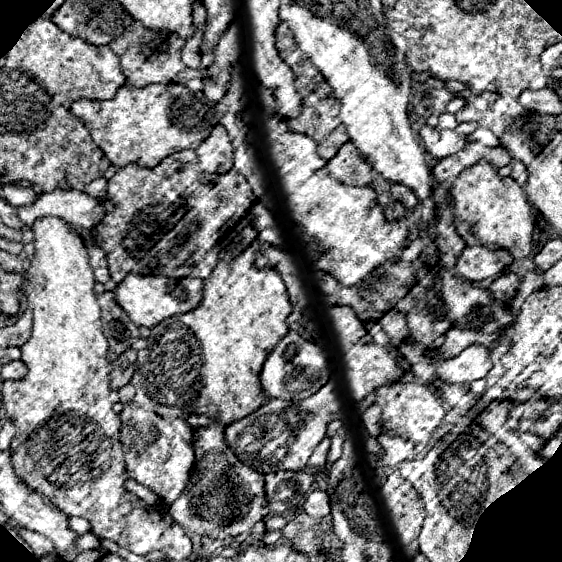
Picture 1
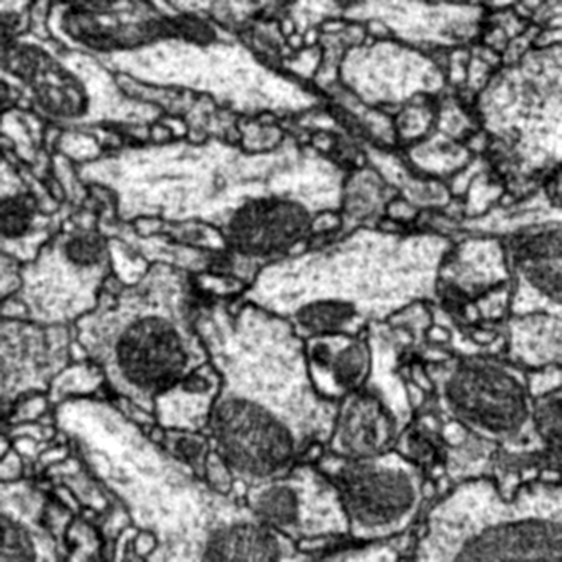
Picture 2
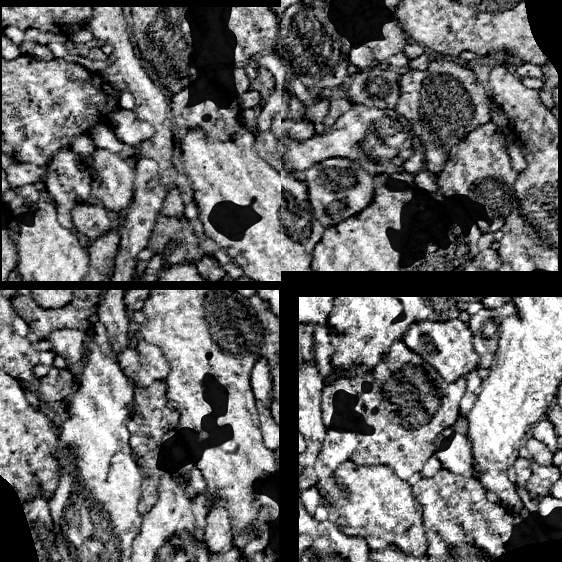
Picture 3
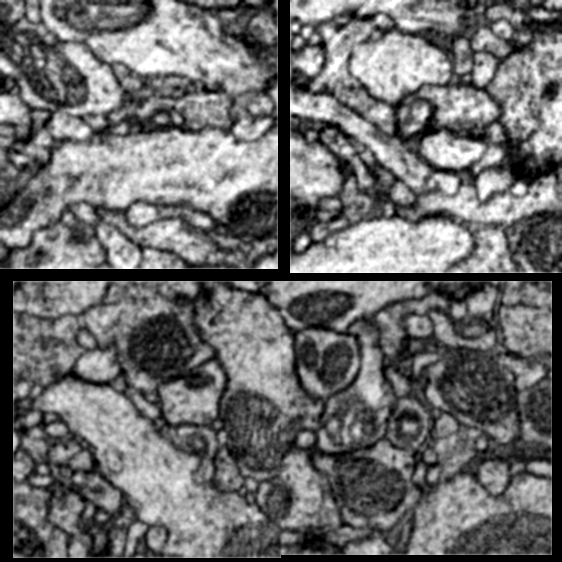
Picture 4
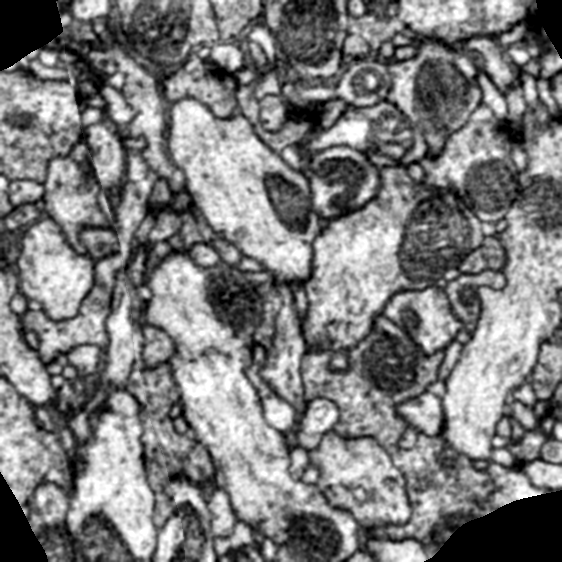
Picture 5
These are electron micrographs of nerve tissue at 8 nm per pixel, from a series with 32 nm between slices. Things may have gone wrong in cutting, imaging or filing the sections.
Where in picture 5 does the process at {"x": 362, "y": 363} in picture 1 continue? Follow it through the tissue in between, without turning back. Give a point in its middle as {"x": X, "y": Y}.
{"x": 248, "y": 192}

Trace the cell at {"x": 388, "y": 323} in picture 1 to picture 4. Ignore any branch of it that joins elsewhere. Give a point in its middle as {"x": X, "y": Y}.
{"x": 402, "y": 195}

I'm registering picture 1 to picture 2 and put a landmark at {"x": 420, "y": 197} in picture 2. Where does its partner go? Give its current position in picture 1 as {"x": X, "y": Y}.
{"x": 420, "y": 323}

